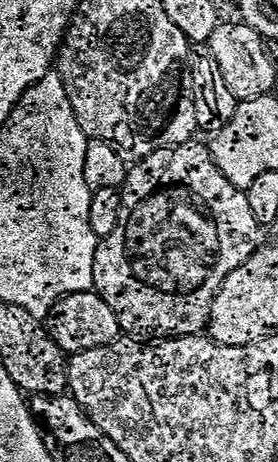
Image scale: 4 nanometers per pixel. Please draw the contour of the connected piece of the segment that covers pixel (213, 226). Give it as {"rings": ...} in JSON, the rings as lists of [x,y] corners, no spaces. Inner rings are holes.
{"rings":[[[180,147],[166,153],[154,153],[144,161],[132,164],[127,174],[127,181],[121,190],[121,215],[117,219],[117,228],[113,235],[102,238],[98,242],[93,263],[94,292],[100,301],[107,305],[113,313],[122,332],[136,337],[139,343],[166,343],[172,339],[191,339],[194,333],[199,333],[208,328],[211,318],[211,308],[216,295],[221,291],[225,279],[237,271],[237,267],[244,265],[255,254],[257,242],[255,236],[261,233],[261,226],[253,219],[253,211],[249,211],[246,192],[240,191],[229,184],[219,168],[215,166],[212,150],[195,149],[196,147]]]}

